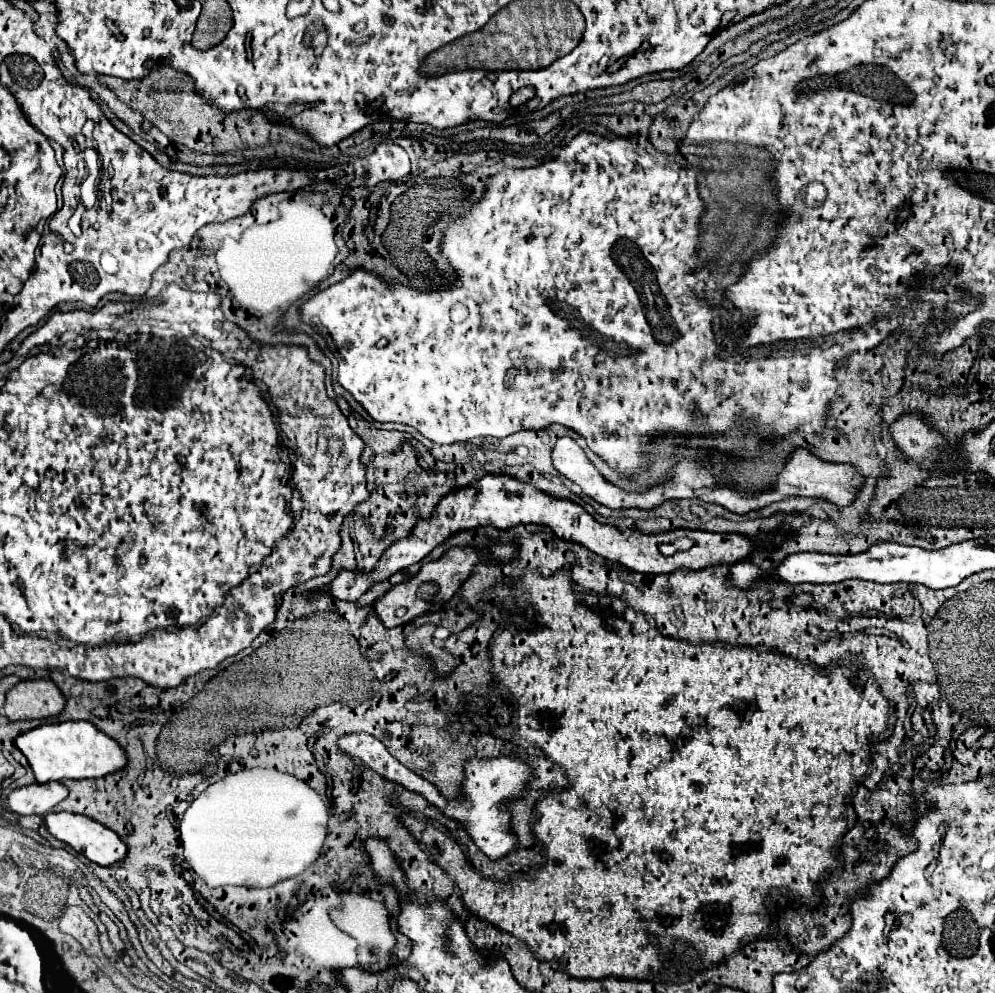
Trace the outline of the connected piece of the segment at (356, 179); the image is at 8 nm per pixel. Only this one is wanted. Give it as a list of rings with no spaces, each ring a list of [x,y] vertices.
[[[395,143],[379,145],[373,155],[353,162],[351,185],[375,187],[381,181],[397,181],[409,173],[409,155]]]

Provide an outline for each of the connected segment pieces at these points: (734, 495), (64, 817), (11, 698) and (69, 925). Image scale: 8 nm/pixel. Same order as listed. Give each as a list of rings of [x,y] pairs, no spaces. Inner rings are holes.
[[[797,449],[793,453],[793,457],[789,459],[787,467],[783,469],[783,473],[779,475],[775,489],[747,497],[747,495],[727,487],[727,511],[745,515],[745,513],[763,509],[771,503],[783,501],[787,497],[823,497],[827,501],[839,501],[839,505],[847,507],[847,505],[851,505],[851,501],[855,501],[855,497],[863,489],[863,485],[865,485],[865,479],[863,479],[863,475],[859,475],[859,471],[853,465],[825,463],[825,461],[819,461],[819,459],[811,457],[811,453],[807,453],[805,449]]]
[[[45,813],[43,823],[53,837],[71,845],[97,865],[107,867],[127,855],[127,847],[119,835],[89,817],[75,813]]]
[[[25,679],[5,695],[5,715],[11,721],[55,717],[63,711],[65,699],[51,679]]]
[[[67,907],[63,917],[59,919],[59,929],[67,935],[71,935],[73,939],[77,939],[83,947],[83,951],[101,951],[99,945],[99,933],[95,923],[89,919],[87,913],[83,913],[83,909],[79,907]]]

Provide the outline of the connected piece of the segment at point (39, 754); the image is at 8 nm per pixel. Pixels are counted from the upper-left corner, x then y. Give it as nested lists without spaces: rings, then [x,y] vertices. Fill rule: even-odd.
[[[61,721],[39,725],[31,731],[21,733],[15,739],[15,747],[25,755],[39,783],[61,779],[99,779],[127,765],[125,751],[119,747],[119,743],[107,737],[89,721]]]

